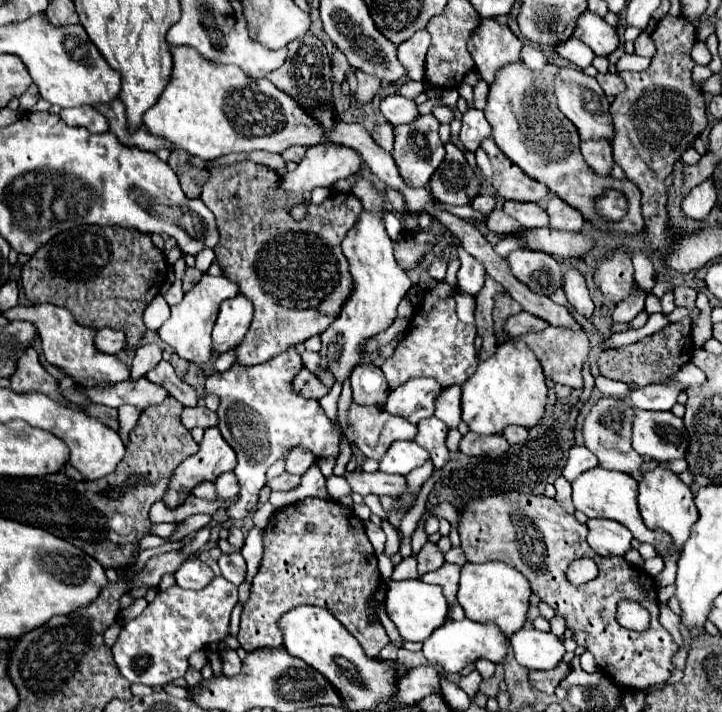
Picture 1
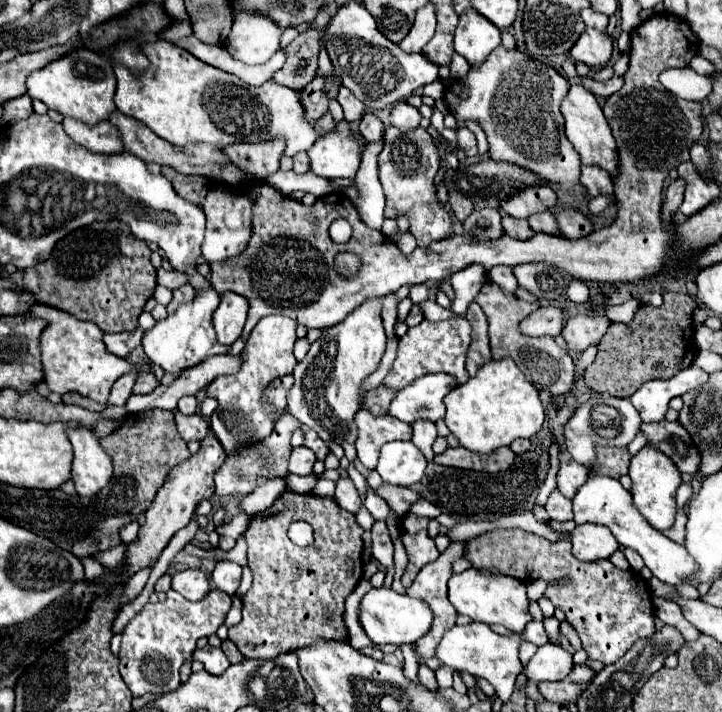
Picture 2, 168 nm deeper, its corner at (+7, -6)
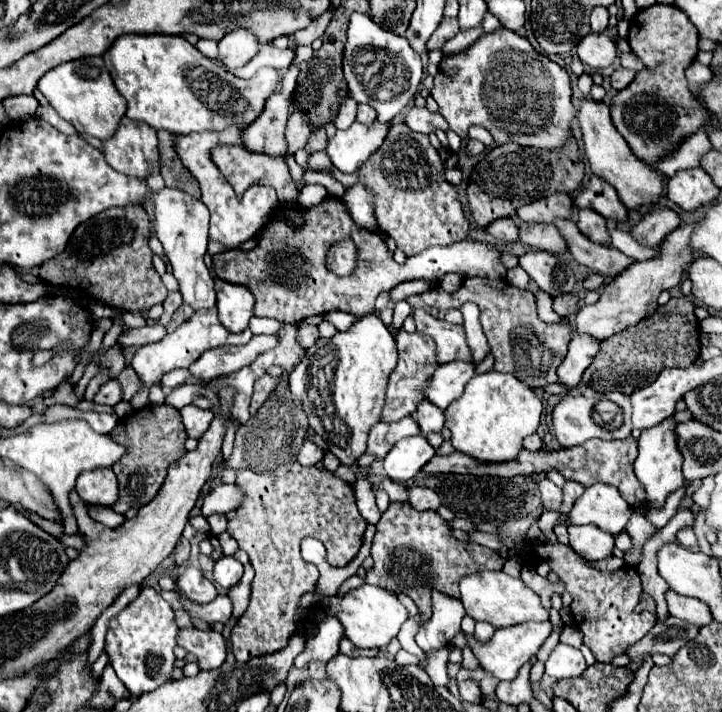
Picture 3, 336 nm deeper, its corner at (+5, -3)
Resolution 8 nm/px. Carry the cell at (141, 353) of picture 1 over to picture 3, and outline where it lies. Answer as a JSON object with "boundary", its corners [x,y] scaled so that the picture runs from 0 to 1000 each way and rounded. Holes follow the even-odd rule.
{"boundary":[[[157,532],[148,535],[145,541],[140,541],[140,546],[134,549],[134,555],[129,558],[132,566],[137,569],[162,569],[168,563],[168,549],[165,549],[165,538],[159,538]]]}

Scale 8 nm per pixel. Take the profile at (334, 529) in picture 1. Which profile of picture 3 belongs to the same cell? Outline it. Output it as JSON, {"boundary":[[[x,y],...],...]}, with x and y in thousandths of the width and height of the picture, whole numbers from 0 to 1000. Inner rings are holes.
{"boundary":[[[406,650],[395,670],[356,667],[348,659],[331,659],[325,678],[337,687],[339,698],[325,726],[317,729],[314,746],[328,757],[331,768],[342,774],[353,799],[348,847],[320,886],[323,920],[331,931],[339,931],[350,923],[392,912],[403,889],[428,878],[425,867],[420,875],[411,875],[409,861],[417,836],[436,827],[442,802],[436,794],[420,788],[414,777],[417,757],[425,751],[442,757],[453,771],[453,791],[475,796],[494,779],[508,732],[494,718],[489,684],[453,659]]]}

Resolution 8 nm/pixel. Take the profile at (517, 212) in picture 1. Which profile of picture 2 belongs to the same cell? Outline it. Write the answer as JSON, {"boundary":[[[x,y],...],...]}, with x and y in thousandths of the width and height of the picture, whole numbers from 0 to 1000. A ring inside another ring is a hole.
{"boundary":[[[744,298],[738,303],[730,306],[735,323],[741,326],[755,326],[755,329],[777,329],[771,323],[771,315],[766,312],[766,301],[763,298]]]}

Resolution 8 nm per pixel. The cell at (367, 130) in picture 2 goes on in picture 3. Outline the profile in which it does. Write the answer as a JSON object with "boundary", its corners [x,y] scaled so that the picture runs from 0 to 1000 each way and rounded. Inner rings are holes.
{"boundary":[[[497,147],[497,159],[494,159],[494,170],[506,173],[506,176],[514,176],[517,170],[522,167],[522,156],[514,150],[514,147]]]}

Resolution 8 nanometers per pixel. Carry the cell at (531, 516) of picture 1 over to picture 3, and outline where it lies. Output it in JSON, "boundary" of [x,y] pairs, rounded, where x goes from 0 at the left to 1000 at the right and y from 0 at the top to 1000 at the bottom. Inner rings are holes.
{"boundary":[[[769,763],[769,765],[738,765],[738,779],[747,788],[758,788],[760,796],[774,808],[774,813],[783,819],[783,827],[794,836],[791,861],[796,867],[799,881],[807,886],[810,906],[821,914],[827,928],[846,931],[849,923],[863,920],[877,903],[891,897],[899,883],[907,878],[907,864],[899,858],[885,855],[885,836],[891,830],[888,813],[880,796],[857,799],[852,805],[827,802],[816,796],[810,785],[802,785],[796,774],[791,774],[785,765]]]}

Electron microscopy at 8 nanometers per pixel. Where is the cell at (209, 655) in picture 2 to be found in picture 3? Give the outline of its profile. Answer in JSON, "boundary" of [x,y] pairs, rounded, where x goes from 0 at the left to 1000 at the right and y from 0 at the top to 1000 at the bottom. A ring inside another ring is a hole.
{"boundary":[[[253,881],[245,892],[245,903],[273,923],[278,942],[301,940],[312,928],[312,897],[295,883],[278,886],[270,881]]]}

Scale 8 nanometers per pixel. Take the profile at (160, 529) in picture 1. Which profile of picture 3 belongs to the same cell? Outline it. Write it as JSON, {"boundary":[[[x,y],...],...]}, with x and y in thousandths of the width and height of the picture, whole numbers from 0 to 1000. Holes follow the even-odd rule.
{"boundary":[[[120,709],[120,721],[123,721],[132,732],[137,732],[137,735],[143,735],[143,737],[148,737],[148,740],[165,740],[165,737],[173,732],[170,723],[159,721],[157,715],[148,715],[148,712],[126,712],[126,709]]]}

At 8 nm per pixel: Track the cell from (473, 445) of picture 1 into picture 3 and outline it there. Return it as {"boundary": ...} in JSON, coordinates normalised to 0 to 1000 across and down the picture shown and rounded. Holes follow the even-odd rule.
{"boundary":[[[868,614],[863,619],[832,619],[832,617],[819,617],[802,628],[788,628],[788,631],[774,631],[774,633],[722,633],[716,645],[688,650],[688,653],[675,653],[663,650],[647,639],[639,636],[625,636],[619,642],[602,639],[591,656],[586,656],[589,664],[636,664],[636,667],[688,667],[688,670],[713,670],[713,667],[738,667],[738,664],[760,664],[760,662],[774,662],[785,676],[799,676],[810,684],[819,684],[824,678],[841,678],[857,687],[860,698],[868,701],[874,712],[893,706],[893,687],[882,676],[877,664],[877,647],[882,645],[882,619],[877,614]]]}

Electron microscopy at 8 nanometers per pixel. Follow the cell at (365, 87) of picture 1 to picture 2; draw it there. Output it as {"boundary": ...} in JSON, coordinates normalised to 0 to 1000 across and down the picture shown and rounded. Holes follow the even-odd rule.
{"boundary":[[[472,121],[470,132],[467,132],[467,140],[470,140],[470,146],[472,146],[475,157],[478,157],[478,169],[481,171],[497,171],[503,166],[506,149],[503,149],[503,143],[486,126]]]}

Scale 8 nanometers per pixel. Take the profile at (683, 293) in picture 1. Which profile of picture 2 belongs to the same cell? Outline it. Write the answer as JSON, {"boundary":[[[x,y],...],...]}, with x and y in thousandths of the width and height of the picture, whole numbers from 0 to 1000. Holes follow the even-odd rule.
{"boundary":[[[921,410],[918,430],[888,430],[880,449],[868,458],[868,475],[863,475],[863,455],[849,452],[830,480],[827,503],[810,517],[810,539],[824,551],[841,551],[855,559],[871,559],[888,539],[899,534],[927,534],[940,520],[952,517],[963,497],[957,444],[965,433],[963,419],[940,410]],[[899,447],[899,455],[896,455]]]}

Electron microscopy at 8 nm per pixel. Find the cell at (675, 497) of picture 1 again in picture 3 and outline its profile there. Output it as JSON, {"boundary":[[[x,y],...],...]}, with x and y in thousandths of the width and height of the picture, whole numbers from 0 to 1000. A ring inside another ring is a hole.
{"boundary":[[[929,586],[907,600],[891,603],[888,614],[885,614],[885,642],[880,645],[880,667],[896,690],[899,712],[916,712],[921,706],[924,695],[949,678],[946,664],[943,664],[946,639],[938,631],[935,600],[938,600],[938,591]]]}

